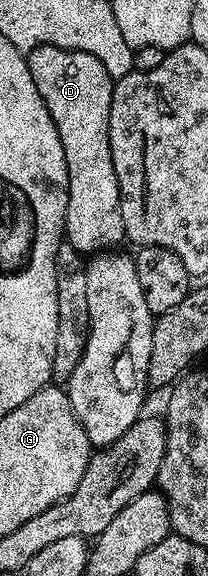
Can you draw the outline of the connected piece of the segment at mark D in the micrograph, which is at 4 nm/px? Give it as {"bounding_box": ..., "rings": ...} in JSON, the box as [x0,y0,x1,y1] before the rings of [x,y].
{"bounding_box":[26,44,124,254],"rings":[[[43,44],[26,53],[33,82],[57,126],[67,167],[67,213],[63,215],[65,240],[80,254],[102,254],[124,243],[123,219],[119,213],[119,187],[107,131],[113,81],[93,58],[68,48]]]}

